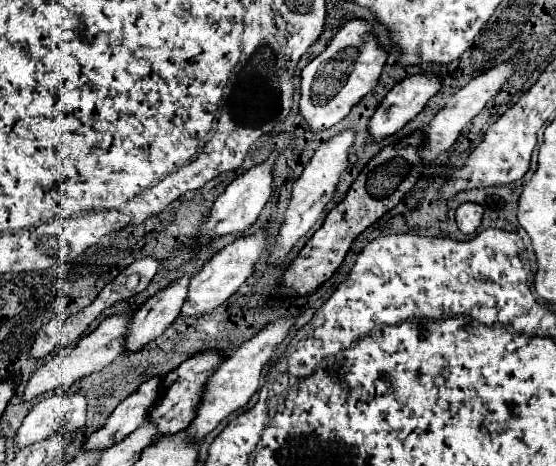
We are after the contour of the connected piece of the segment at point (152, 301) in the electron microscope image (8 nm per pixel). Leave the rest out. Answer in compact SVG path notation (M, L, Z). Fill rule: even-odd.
M183 275L175 283L149 297L133 317L133 335L127 339L127 351L137 351L161 335L185 305L193 275Z

